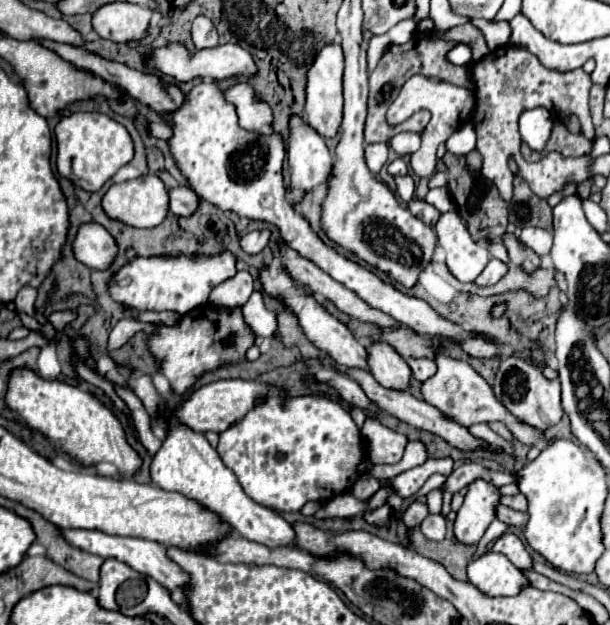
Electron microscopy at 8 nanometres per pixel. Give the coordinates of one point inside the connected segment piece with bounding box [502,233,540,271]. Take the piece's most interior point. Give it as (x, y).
(519, 254)

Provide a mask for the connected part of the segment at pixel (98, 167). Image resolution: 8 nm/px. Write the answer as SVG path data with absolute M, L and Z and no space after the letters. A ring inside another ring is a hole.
M78 111L62 117L54 129L56 135L56 169L84 191L98 191L120 167L132 161L134 145L124 125L102 113Z

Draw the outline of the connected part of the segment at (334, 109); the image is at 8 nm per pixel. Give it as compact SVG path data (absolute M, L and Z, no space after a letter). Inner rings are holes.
M340 43L326 45L320 55L316 57L312 69L308 71L308 85L306 85L306 121L310 127L322 137L334 137L342 123L342 71L344 71L344 55Z

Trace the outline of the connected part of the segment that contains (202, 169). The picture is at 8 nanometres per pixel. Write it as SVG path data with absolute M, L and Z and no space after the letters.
M200 83L192 87L184 103L162 115L168 127L172 129L172 137L168 139L170 155L176 161L176 167L186 177L188 187L204 201L212 203L222 211L234 211L240 217L256 219L272 223L280 229L282 239L292 247L300 257L312 261L322 271L326 271L332 279L354 291L362 301L370 307L380 309L382 313L396 319L400 325L414 329L416 333L428 333L430 337L444 337L444 341L458 341L466 353L472 357L504 357L504 345L488 343L476 333L462 331L460 325L446 321L440 317L426 301L404 295L392 285L384 283L378 275L364 269L362 265L346 259L328 247L318 233L312 231L310 223L294 211L286 201L286 185L282 179L282 163L286 157L286 143L280 133L260 135L256 131L246 131L238 125L236 107L226 101L224 91L216 83Z

